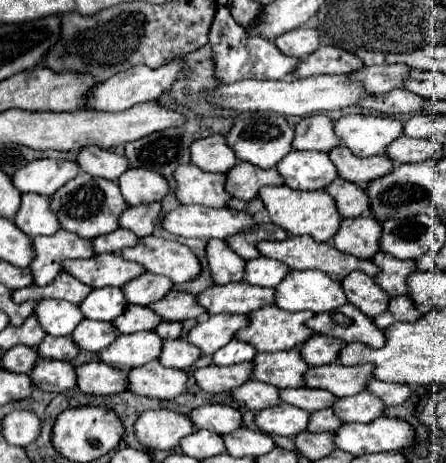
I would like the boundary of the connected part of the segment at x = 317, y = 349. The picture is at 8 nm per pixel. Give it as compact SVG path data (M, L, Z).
M315 334L299 348L299 354L309 366L321 366L321 364L335 362L341 348L343 348L341 340Z

